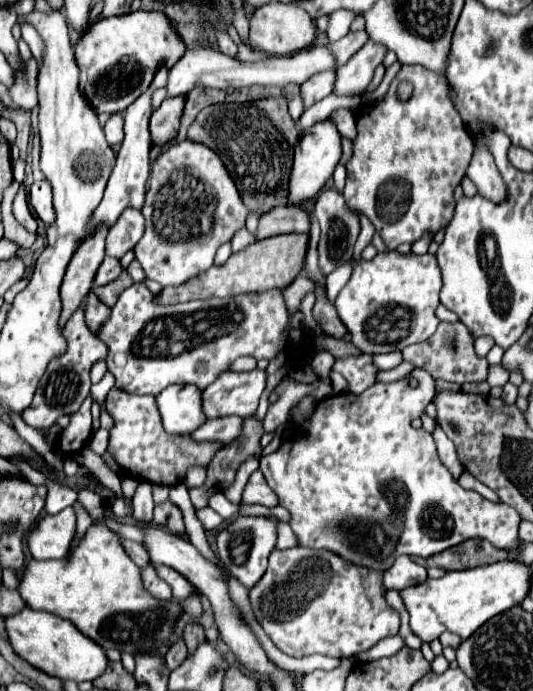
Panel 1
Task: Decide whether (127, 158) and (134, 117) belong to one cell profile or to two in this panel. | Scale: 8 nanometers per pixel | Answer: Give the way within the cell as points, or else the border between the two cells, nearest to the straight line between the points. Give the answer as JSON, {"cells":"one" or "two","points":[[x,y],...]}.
{"cells":"one","points":[[131,139]]}

